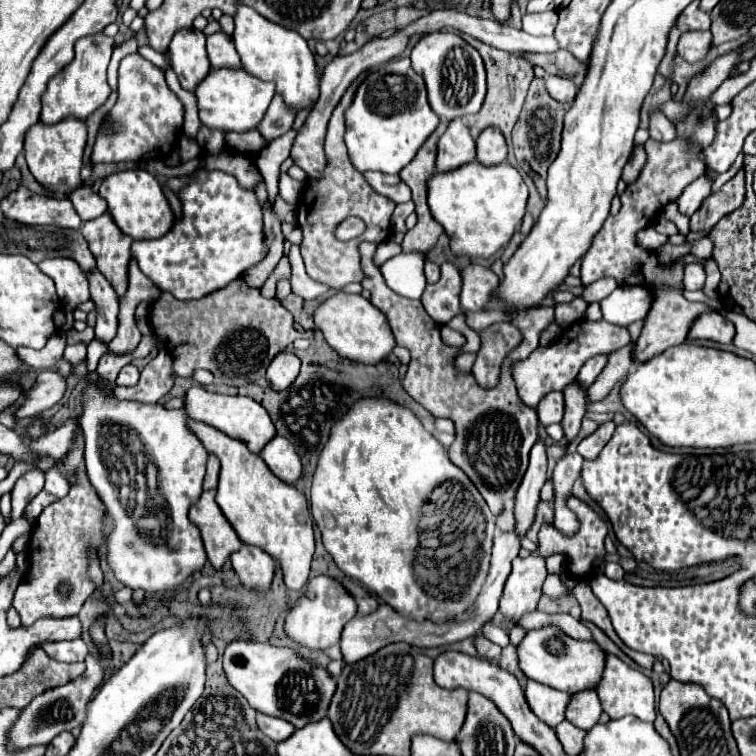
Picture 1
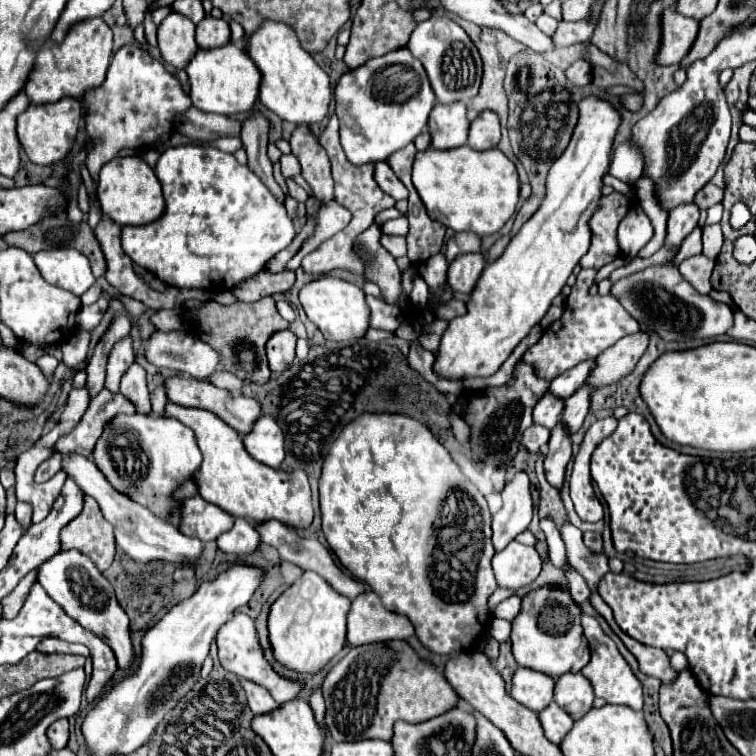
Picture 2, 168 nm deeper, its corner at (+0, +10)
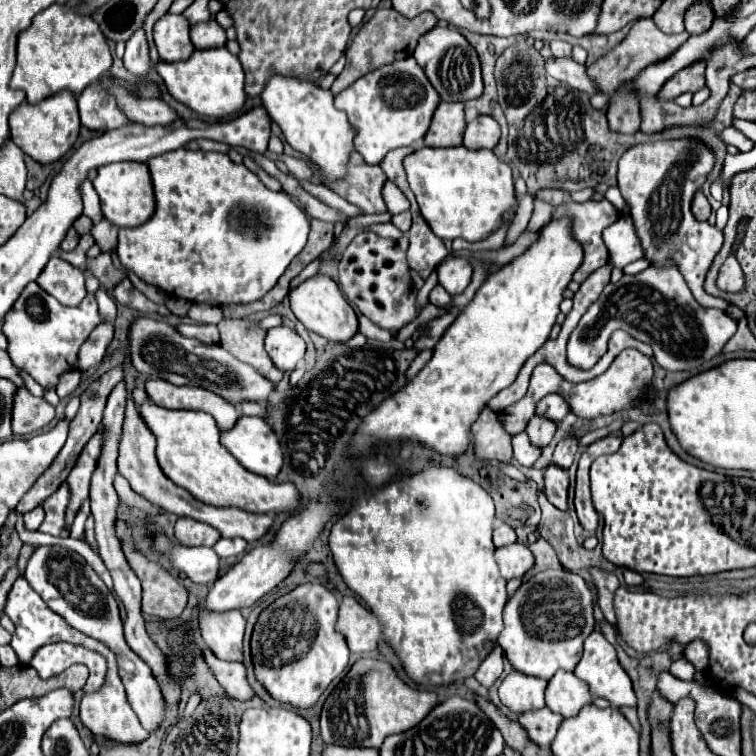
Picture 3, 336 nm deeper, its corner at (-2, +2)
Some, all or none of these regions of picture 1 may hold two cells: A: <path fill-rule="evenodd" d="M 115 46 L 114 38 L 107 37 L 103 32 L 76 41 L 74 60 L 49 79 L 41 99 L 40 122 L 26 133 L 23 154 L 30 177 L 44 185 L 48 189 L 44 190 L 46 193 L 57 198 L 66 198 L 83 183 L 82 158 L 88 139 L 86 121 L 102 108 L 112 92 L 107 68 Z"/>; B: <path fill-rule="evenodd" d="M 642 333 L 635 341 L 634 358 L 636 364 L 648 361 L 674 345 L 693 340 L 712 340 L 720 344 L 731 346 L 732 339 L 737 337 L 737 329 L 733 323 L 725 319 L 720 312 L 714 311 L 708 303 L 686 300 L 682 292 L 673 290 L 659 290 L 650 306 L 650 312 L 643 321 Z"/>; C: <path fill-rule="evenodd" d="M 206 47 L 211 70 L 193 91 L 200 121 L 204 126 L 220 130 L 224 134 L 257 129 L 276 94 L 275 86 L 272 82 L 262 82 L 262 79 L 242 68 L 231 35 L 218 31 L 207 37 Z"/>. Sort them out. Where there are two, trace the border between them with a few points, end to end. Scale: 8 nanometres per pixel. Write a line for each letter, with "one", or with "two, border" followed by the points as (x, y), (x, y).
A: two, border (40, 122), (48, 125), (67, 117), (75, 117), (85, 122)
B: two, border (713, 310), (704, 312), (694, 321), (688, 331), (689, 340)
C: two, border (241, 68), (221, 67), (211, 69)

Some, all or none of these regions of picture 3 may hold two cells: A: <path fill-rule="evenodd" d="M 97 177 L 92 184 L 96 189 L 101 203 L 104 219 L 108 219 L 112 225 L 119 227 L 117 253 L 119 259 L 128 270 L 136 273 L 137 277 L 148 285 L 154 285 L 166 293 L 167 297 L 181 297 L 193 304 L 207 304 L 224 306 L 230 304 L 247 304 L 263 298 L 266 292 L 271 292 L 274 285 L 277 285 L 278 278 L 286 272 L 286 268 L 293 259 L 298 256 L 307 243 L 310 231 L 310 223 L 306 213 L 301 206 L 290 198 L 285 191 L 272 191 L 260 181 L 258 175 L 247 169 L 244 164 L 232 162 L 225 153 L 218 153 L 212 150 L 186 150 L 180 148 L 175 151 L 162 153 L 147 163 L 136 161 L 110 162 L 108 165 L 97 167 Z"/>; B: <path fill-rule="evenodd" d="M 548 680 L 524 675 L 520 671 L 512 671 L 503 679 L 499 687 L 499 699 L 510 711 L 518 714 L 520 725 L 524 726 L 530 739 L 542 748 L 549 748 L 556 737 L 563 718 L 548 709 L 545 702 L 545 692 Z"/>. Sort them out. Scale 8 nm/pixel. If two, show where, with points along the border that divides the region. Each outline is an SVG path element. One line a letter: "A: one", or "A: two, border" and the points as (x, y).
A: two, border (147, 163), (155, 201), (153, 213), (142, 224), (120, 228)
B: two, border (545, 706), (522, 712), (518, 716)

